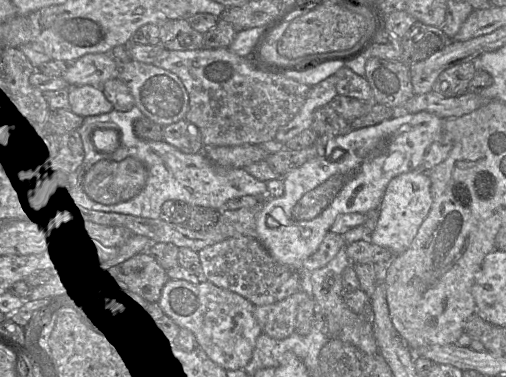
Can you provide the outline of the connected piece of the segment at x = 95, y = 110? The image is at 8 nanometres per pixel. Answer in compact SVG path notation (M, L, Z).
M91 85L68 87L69 109L85 118L110 112L112 104L104 96L101 87Z

